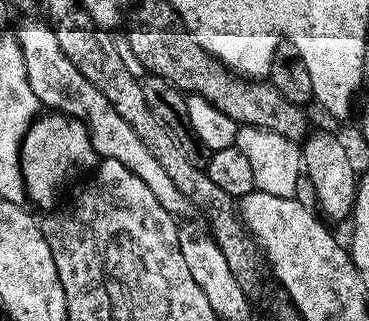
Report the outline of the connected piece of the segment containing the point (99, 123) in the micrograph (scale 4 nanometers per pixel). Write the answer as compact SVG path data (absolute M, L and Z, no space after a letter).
M45 20L26 21L16 29L16 36L24 55L28 83L32 83L32 91L36 91L39 106L65 113L68 117L75 117L77 121L85 121L86 130L92 139L92 147L98 152L99 158L120 159L120 163L124 163L128 171L132 171L140 179L144 179L144 183L148 183L152 195L160 199L160 207L175 215L181 215L188 209L186 197L176 187L176 183L172 183L164 167L156 163L152 151L148 151L148 147L140 143L136 131L132 131L132 127L128 127L128 123L124 123L124 119L116 115L112 103L108 103L108 99L104 99L104 95L100 95L100 91L96 91L96 87L92 87L92 83L84 79L80 71L76 71L76 63L68 59L49 24Z

